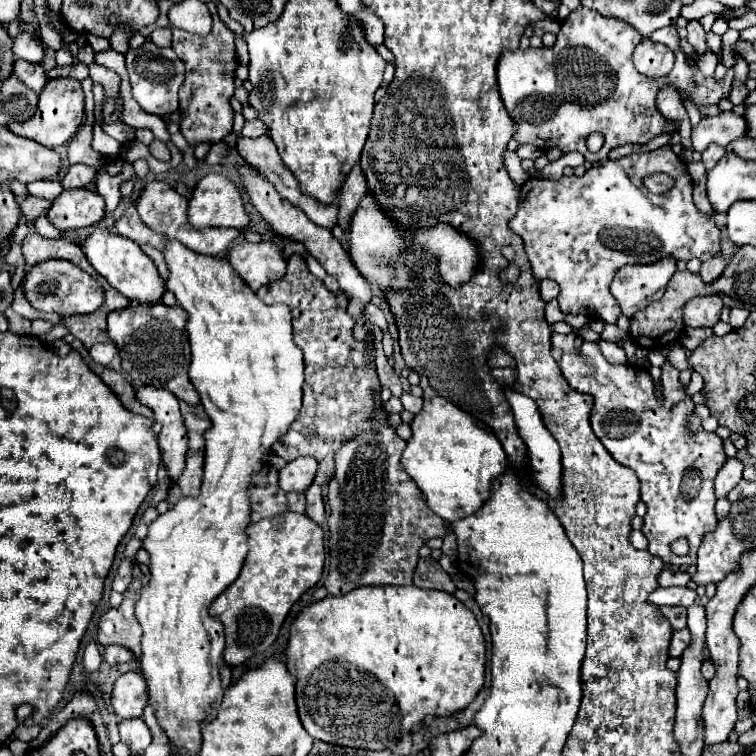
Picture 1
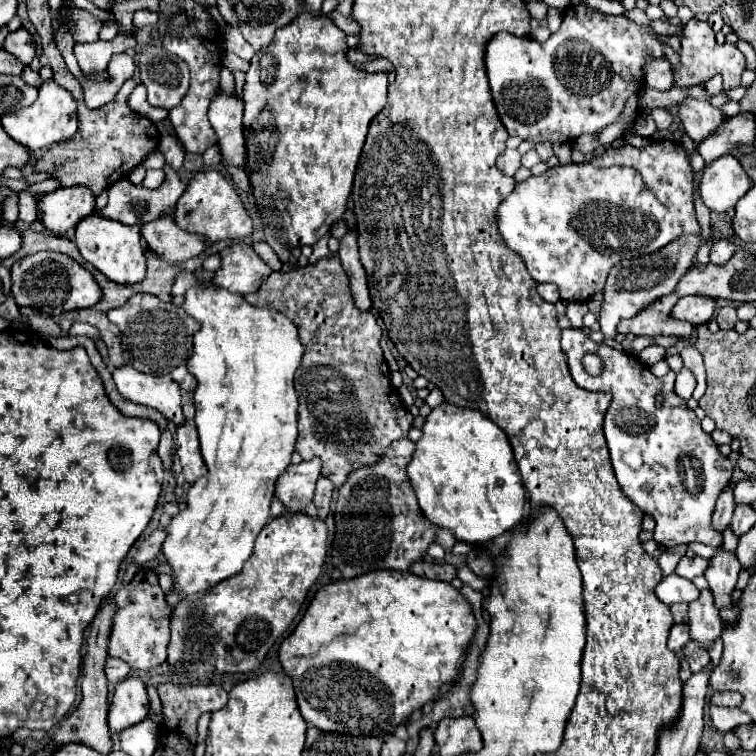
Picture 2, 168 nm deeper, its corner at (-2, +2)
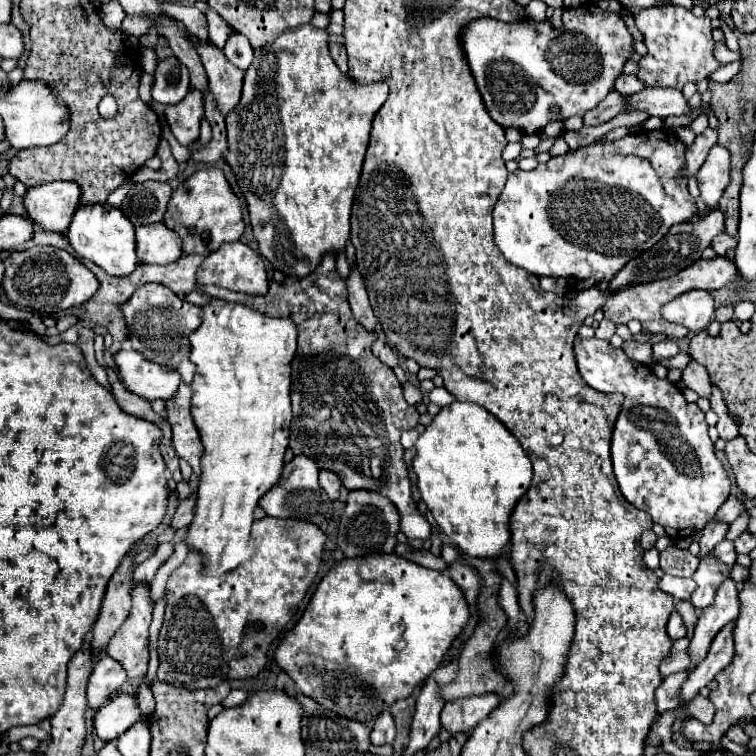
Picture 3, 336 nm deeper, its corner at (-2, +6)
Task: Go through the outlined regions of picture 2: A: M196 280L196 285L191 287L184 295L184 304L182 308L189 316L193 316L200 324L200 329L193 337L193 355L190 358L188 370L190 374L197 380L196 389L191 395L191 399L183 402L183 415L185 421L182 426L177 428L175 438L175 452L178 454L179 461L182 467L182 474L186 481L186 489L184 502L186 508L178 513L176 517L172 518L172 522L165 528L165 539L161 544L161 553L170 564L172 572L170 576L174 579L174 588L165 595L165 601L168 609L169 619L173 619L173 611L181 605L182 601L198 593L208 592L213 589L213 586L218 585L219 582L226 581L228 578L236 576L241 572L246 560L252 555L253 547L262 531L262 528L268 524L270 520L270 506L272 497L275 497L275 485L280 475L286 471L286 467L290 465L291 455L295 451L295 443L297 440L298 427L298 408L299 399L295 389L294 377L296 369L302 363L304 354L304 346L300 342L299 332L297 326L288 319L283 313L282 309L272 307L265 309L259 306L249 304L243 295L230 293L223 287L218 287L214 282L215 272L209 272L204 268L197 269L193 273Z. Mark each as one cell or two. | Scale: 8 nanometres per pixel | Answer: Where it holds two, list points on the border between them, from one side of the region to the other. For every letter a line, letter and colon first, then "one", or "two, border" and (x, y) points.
A: two, border (191, 398), (194, 405), (194, 424), (197, 429), (200, 452), (206, 472), (186, 486)

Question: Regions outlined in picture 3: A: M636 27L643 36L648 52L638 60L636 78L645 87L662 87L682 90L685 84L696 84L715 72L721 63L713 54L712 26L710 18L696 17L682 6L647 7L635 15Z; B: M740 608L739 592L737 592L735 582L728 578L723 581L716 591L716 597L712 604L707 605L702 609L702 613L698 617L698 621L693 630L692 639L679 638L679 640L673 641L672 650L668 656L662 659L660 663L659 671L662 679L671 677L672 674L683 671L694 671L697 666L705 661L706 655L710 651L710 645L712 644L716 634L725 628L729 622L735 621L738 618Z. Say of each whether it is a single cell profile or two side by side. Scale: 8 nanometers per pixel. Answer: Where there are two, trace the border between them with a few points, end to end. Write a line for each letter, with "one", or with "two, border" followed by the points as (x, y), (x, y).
A: one
B: two, border (690, 639), (688, 644), (689, 661), (686, 665), (687, 670)

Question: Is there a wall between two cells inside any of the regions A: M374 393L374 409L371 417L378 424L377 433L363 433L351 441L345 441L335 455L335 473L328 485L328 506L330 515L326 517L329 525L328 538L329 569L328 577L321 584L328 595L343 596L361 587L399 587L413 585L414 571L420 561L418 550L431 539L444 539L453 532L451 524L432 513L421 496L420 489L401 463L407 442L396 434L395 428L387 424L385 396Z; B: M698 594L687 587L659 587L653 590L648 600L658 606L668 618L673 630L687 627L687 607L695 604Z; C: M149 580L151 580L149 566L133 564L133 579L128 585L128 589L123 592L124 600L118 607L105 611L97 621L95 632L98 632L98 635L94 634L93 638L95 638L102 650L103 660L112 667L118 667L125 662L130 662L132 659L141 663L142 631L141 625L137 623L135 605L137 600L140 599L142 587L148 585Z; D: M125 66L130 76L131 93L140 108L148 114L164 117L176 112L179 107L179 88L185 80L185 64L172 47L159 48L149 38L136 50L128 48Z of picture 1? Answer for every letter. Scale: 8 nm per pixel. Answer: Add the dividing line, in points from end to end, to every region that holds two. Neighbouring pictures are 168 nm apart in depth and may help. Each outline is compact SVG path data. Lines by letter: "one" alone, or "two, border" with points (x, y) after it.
A: one
B: two, border (659, 607), (661, 605), (684, 605), (686, 607)
C: two, border (101, 649), (106, 645), (121, 645), (132, 653), (133, 658)
D: one

